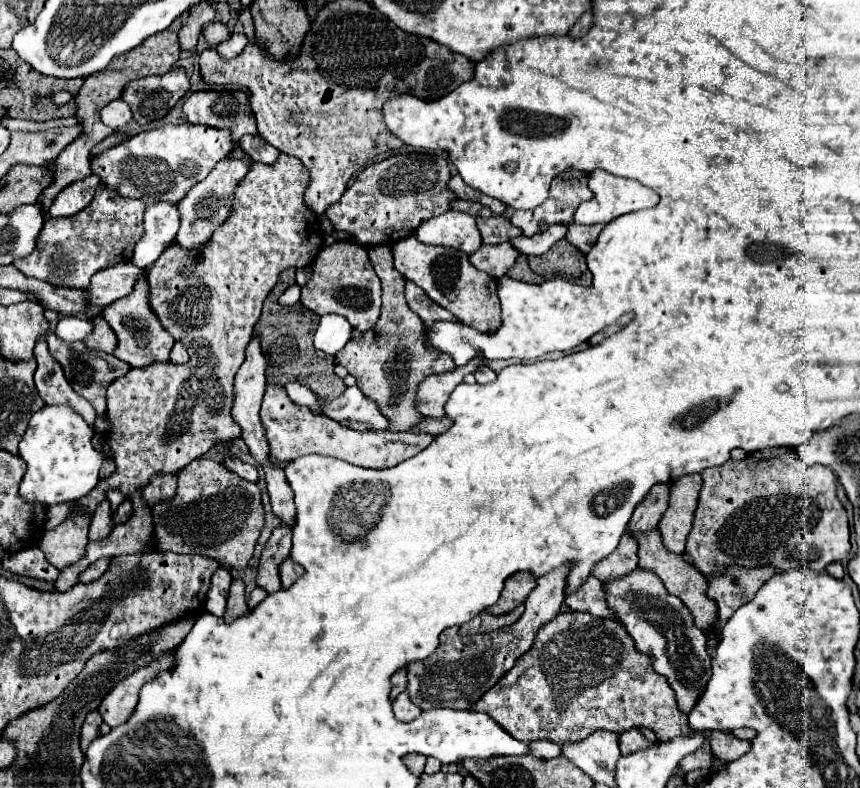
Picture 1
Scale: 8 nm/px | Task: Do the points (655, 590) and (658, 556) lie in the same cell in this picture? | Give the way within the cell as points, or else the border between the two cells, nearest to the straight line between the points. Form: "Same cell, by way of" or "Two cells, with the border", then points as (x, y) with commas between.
Two cells, with the border (638, 568), (654, 571), (661, 578), (665, 589), (671, 595), (679, 597), (685, 604), (685, 607), (691, 611), (695, 625), (701, 631), (706, 632)

